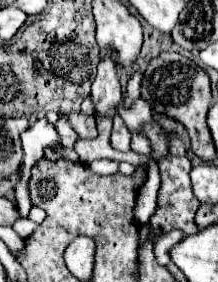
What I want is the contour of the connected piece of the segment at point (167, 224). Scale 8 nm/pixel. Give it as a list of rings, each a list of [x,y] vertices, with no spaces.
[[[168,132],[168,156],[164,156],[164,160],[158,160],[158,168],[160,168],[162,184],[160,184],[160,192],[158,192],[158,208],[156,208],[154,216],[148,220],[152,234],[160,236],[174,228],[182,230],[186,235],[196,234],[198,226],[194,222],[194,214],[196,214],[196,208],[200,206],[200,202],[192,192],[192,184],[190,184],[190,168],[192,166],[186,156],[186,148],[174,132]]]

